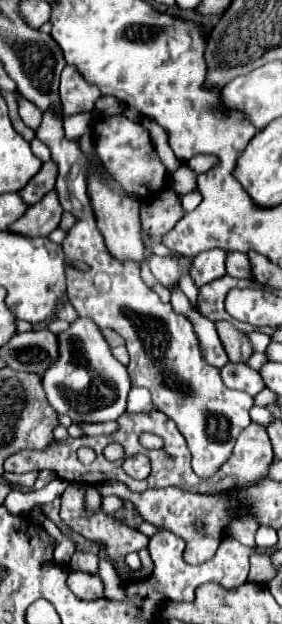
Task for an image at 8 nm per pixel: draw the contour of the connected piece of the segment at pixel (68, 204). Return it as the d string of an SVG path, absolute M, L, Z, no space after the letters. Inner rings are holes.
M47 109L35 133L37 139L47 143L51 149L51 159L59 165L55 189L59 193L61 205L65 211L77 217L77 223L73 229L69 229L69 235L61 243L69 261L67 291L71 305L79 317L93 319L99 329L109 327L127 341L127 371L131 385L149 389L155 407L177 423L193 455L193 471L199 477L213 477L233 455L233 445L239 433L251 423L249 409L253 407L253 397L225 387L219 369L209 365L201 355L193 323L185 315L175 313L171 303L163 303L157 293L143 283L139 265L119 265L119 261L107 253L103 235L95 225L87 193L87 157L79 147L79 139L65 137L63 117L53 109ZM71 261L85 261L89 271L79 273Z

